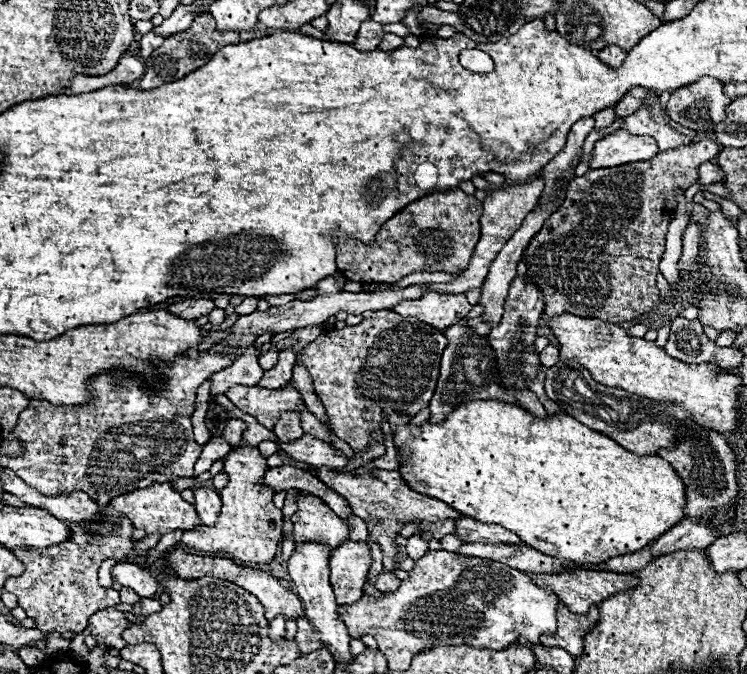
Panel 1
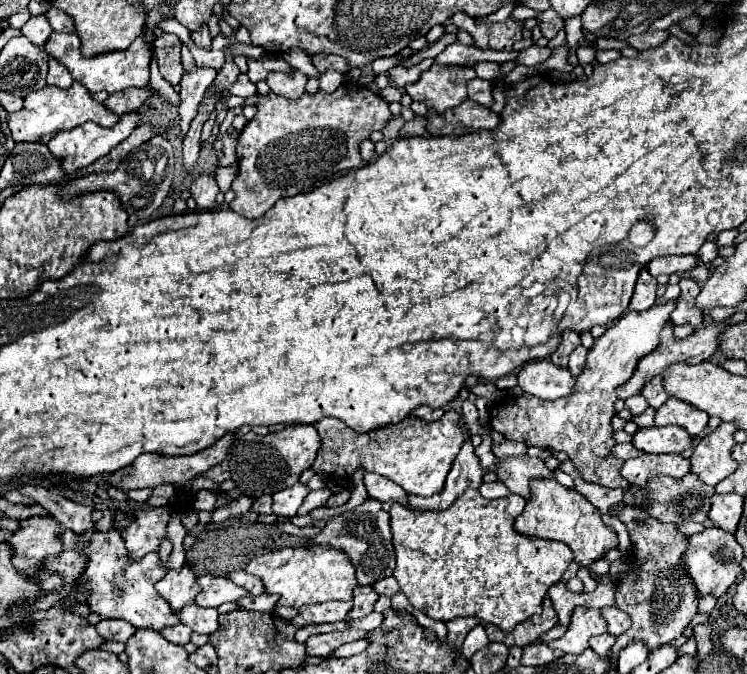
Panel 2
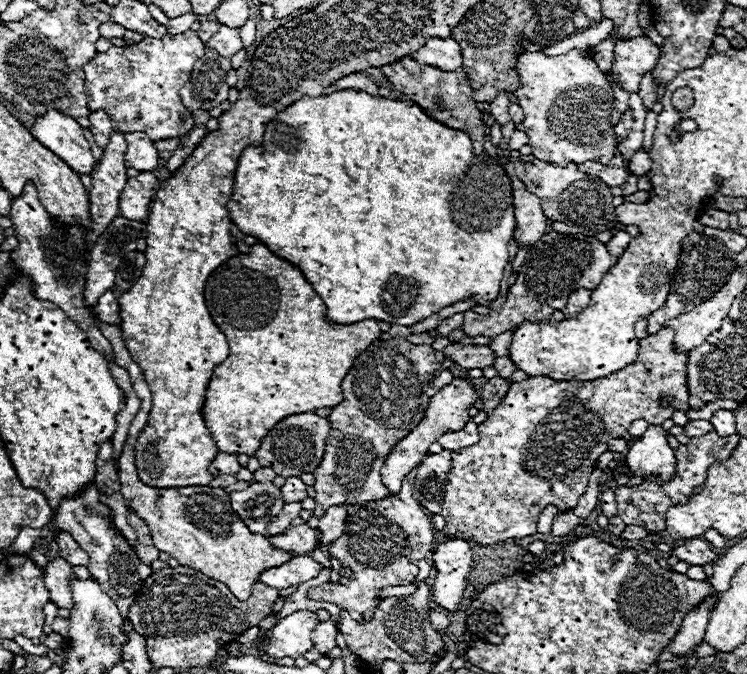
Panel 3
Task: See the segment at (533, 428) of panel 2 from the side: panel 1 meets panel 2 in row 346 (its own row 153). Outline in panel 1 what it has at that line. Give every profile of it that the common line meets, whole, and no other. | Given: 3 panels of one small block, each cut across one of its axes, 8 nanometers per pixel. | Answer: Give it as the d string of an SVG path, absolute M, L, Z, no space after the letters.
M618 130L596 142L590 170L620 166L638 160L650 160L650 156L658 154L658 146L652 136L634 136L626 130Z

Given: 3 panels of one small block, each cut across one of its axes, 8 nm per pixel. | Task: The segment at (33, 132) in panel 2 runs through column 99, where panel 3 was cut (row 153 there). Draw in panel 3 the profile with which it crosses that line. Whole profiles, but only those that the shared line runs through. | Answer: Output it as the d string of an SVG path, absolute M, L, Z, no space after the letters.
M114 130L108 146L102 150L100 162L94 164L94 170L90 174L92 188L88 192L88 198L94 232L104 232L106 226L118 216L118 198L128 180L124 154L124 134L120 130Z

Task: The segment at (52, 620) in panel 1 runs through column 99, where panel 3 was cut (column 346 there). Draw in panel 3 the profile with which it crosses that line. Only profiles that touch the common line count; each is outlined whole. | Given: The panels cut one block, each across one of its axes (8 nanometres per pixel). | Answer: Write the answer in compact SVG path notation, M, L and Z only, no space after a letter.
M402 480L398 494L384 500L370 500L364 504L348 506L348 524L344 536L328 546L328 554L346 566L352 576L348 584L324 582L308 590L310 600L332 602L346 610L354 620L366 624L374 616L374 608L380 604L380 590L386 586L404 586L416 580L418 560L424 560L434 548L434 526L430 516L412 496L412 484Z

